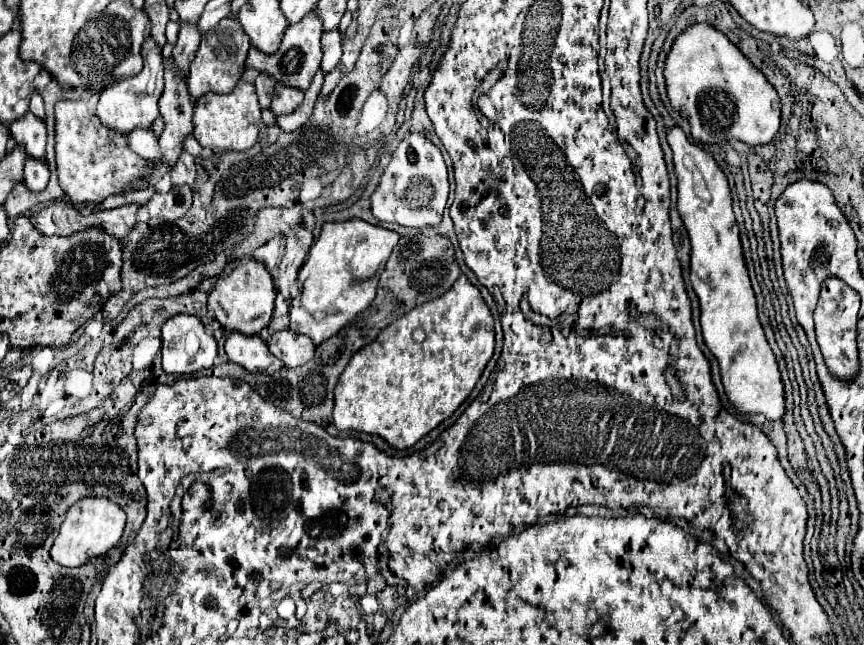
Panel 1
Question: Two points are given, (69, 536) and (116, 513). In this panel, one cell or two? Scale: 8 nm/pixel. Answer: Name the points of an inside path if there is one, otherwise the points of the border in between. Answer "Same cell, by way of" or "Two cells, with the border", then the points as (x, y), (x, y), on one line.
Same cell, by way of (92, 523)

